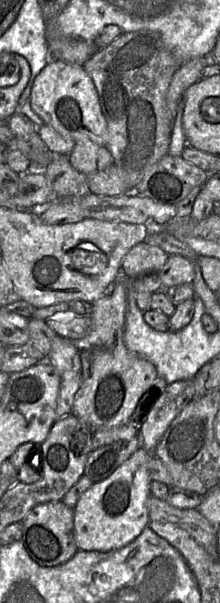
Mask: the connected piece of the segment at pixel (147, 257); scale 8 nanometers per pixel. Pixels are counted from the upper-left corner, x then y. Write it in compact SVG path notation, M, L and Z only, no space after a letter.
M141 242L133 246L122 262L122 272L129 278L159 272L170 255L158 246Z

